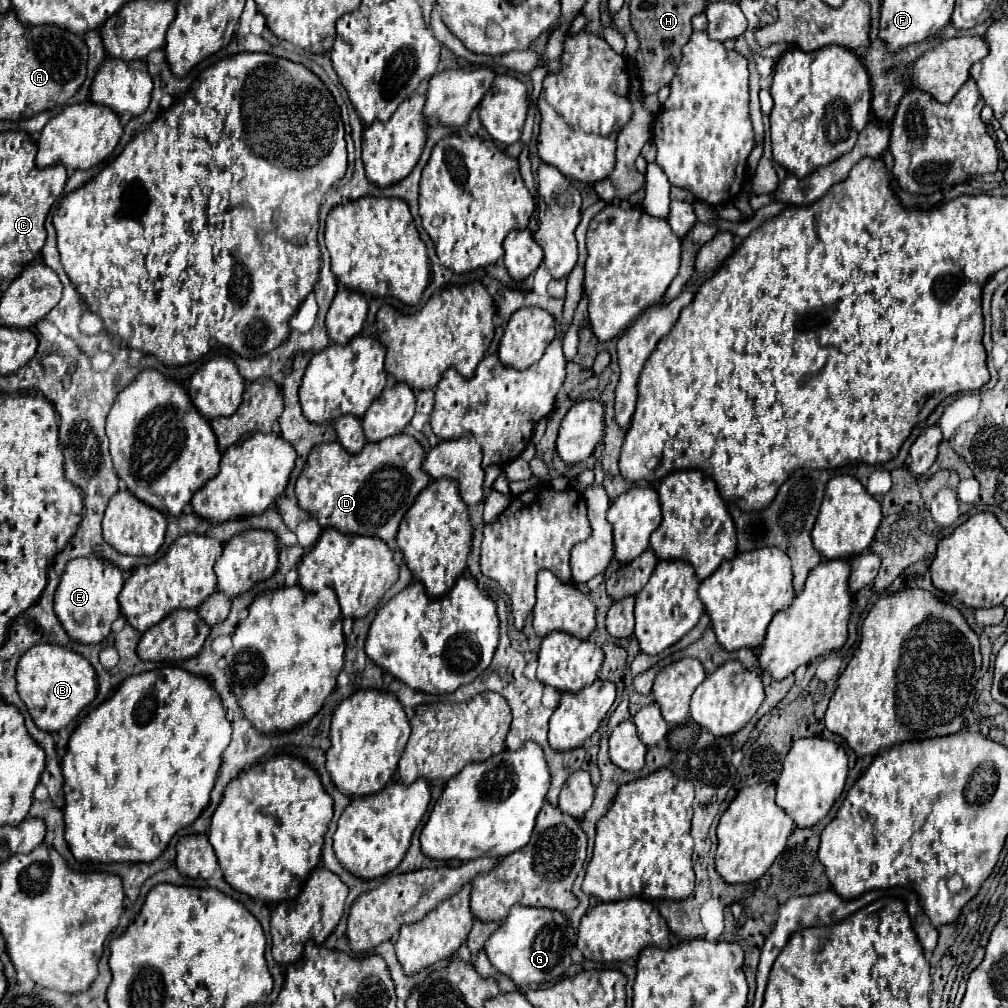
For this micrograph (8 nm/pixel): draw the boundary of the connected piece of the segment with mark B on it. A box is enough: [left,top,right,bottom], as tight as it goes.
[17,643,95,733]

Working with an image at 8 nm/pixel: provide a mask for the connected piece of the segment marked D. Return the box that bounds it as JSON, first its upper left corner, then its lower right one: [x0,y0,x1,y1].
[295,433,431,543]

